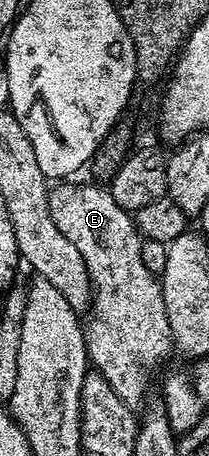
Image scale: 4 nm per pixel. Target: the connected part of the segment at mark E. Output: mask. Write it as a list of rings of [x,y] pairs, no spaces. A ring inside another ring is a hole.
[[[63,187],[60,191],[52,190],[47,196],[47,204],[49,205],[49,213],[53,217],[53,225],[57,225],[57,229],[61,229],[61,233],[65,233],[65,237],[69,237],[69,241],[73,241],[73,245],[77,245],[77,253],[81,253],[81,257],[87,266],[87,272],[91,278],[91,286],[93,288],[93,312],[95,311],[95,319],[86,320],[85,332],[87,341],[87,358],[90,366],[94,368],[98,374],[105,377],[105,381],[109,381],[109,385],[117,397],[121,397],[121,401],[125,401],[127,406],[135,409],[138,403],[142,401],[143,394],[147,391],[147,371],[151,371],[154,367],[159,367],[167,358],[173,354],[173,342],[170,331],[169,321],[167,320],[165,301],[163,300],[163,284],[153,273],[149,273],[149,269],[145,269],[145,261],[141,259],[141,245],[143,239],[140,236],[139,229],[135,225],[132,212],[121,209],[121,205],[117,205],[117,201],[113,201],[110,190],[99,187]]]

